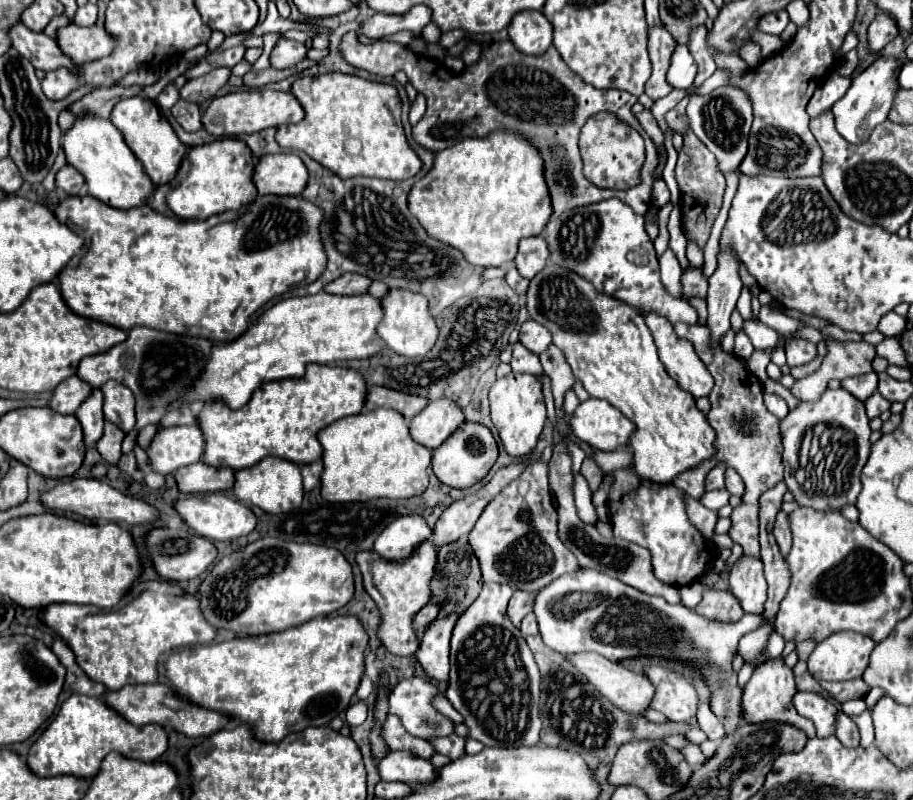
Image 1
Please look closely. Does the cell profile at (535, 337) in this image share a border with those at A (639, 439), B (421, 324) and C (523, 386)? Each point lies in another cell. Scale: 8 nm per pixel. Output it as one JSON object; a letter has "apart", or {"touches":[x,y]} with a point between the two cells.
{"A":{"touches":[543,326]},"B":"apart","C":"apart"}

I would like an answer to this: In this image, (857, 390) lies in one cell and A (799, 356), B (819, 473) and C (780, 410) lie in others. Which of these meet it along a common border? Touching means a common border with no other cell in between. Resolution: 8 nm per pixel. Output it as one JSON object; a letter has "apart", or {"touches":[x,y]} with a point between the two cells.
{"A":"apart","B":{"touches":[852,394]},"C":"apart"}

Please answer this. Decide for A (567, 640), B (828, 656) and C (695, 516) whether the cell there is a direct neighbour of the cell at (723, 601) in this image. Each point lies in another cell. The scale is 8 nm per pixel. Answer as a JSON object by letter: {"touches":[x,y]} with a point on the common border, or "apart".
{"A":{"touches":[717,620]},"B":"apart","C":"apart"}

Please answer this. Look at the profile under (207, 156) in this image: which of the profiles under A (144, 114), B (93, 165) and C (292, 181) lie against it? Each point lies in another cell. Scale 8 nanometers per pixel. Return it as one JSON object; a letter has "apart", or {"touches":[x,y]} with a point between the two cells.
{"A":{"touches":[177,170]},"B":{"touches":[152,195]},"C":{"touches":[253,179]}}

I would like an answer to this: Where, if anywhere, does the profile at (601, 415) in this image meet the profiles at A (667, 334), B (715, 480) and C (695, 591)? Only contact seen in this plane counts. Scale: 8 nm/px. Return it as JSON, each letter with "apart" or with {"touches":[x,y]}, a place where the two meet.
{"A":"apart","B":"apart","C":"apart"}

